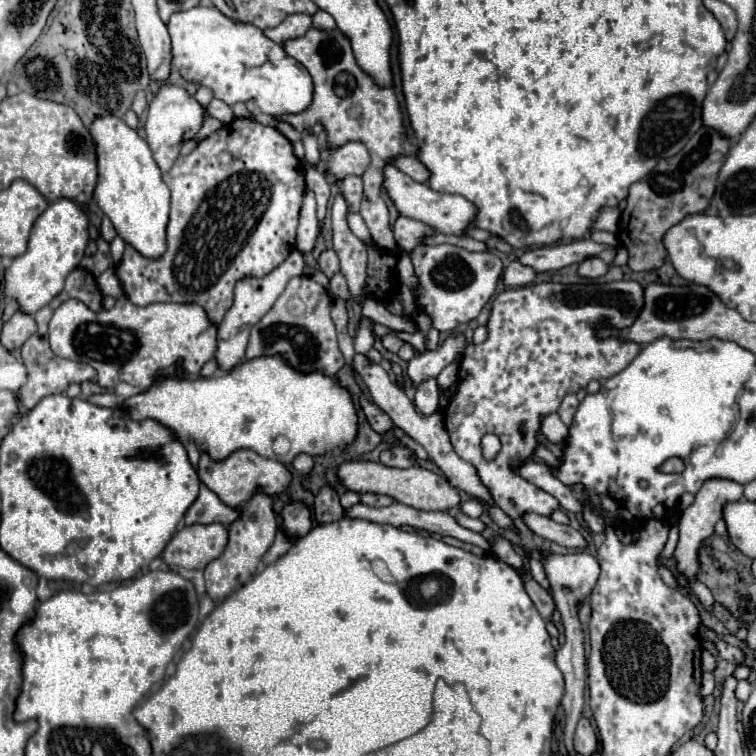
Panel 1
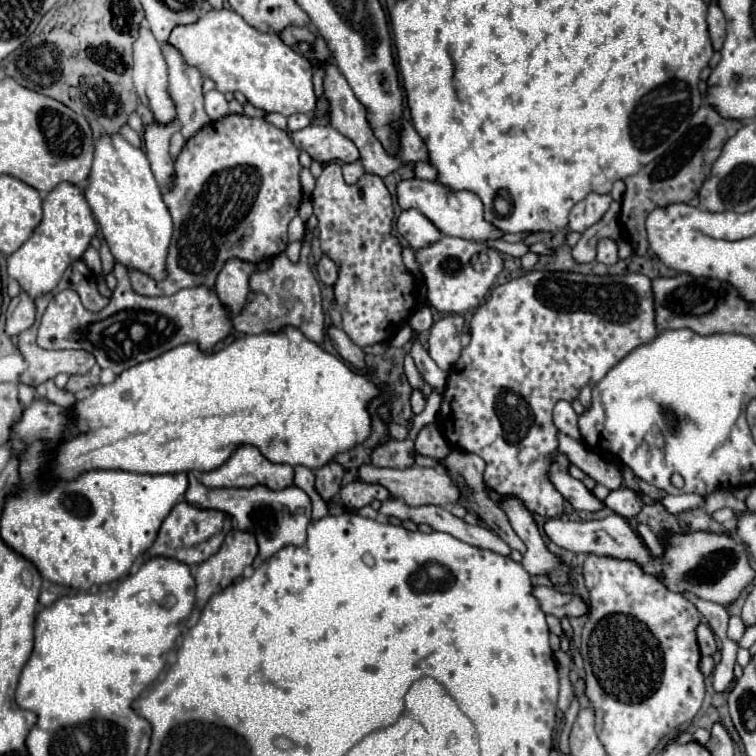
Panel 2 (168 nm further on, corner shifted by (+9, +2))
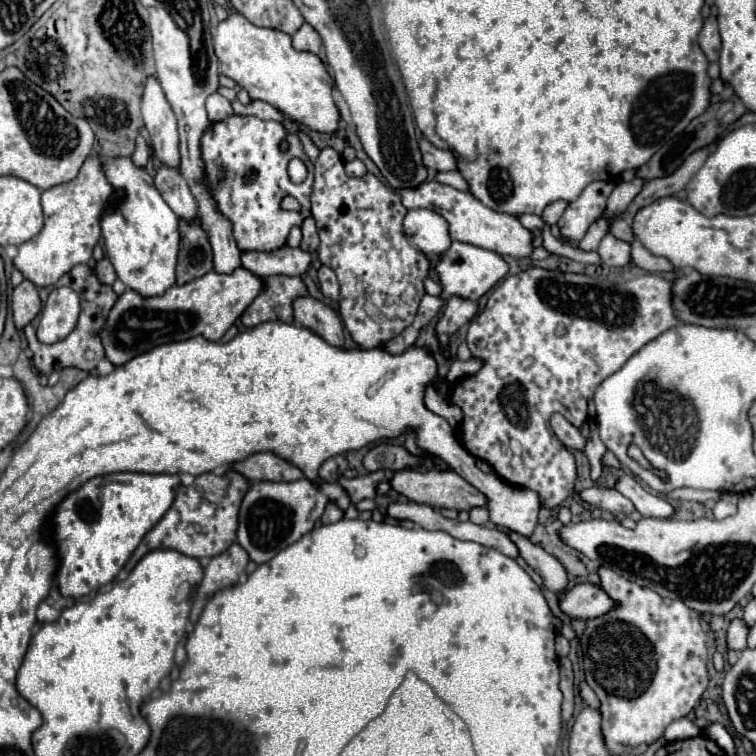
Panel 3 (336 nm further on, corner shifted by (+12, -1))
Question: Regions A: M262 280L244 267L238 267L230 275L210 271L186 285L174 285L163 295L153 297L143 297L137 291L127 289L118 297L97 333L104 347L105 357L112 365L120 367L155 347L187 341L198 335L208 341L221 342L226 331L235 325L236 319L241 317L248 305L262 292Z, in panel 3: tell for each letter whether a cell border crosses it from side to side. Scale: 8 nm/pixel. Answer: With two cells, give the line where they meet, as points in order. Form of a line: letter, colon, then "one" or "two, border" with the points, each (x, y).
A: one

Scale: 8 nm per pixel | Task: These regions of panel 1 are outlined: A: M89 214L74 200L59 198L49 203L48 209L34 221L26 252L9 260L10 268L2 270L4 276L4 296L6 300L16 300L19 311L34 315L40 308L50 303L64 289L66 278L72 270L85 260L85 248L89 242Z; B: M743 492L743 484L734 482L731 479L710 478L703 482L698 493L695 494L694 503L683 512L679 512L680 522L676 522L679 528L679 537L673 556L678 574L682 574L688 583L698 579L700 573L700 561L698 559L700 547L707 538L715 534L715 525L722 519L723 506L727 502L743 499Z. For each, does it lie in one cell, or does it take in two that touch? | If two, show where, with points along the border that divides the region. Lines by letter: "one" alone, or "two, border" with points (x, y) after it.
A: one
B: one

